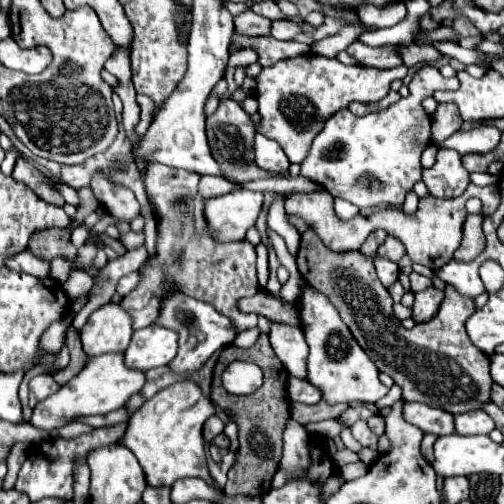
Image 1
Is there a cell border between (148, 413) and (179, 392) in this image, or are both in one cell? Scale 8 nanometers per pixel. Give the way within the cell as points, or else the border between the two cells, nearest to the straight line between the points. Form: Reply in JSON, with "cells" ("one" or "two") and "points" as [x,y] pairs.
{"cells":"one","points":[[151,404]]}

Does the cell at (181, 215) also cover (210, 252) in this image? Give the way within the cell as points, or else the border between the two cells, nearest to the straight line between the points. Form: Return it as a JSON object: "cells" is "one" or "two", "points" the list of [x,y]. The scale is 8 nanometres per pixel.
{"cells":"one","points":[[194,239]]}

